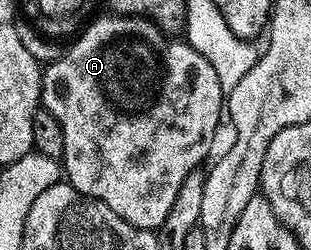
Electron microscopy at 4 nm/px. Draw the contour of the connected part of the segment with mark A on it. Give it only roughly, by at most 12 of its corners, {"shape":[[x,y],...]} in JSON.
{"shape":[[97,18],[42,70],[70,185],[165,223],[225,113],[209,59]]}

